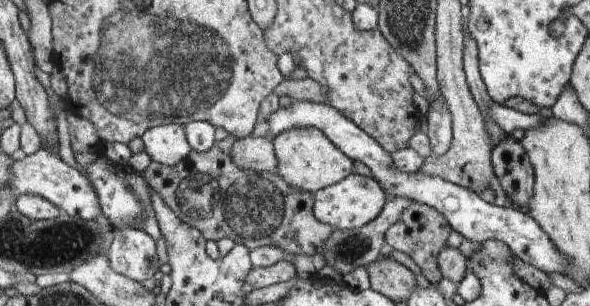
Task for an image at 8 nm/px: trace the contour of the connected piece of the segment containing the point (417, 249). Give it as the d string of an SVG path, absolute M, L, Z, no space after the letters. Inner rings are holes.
M413 202L401 213L397 223L387 229L385 239L391 247L409 255L417 263L422 274L433 285L437 284L442 278L441 271L437 267L437 255L446 247L445 243L447 243L452 230L446 217L439 213L437 209L433 209L433 207L425 205L425 203Z

